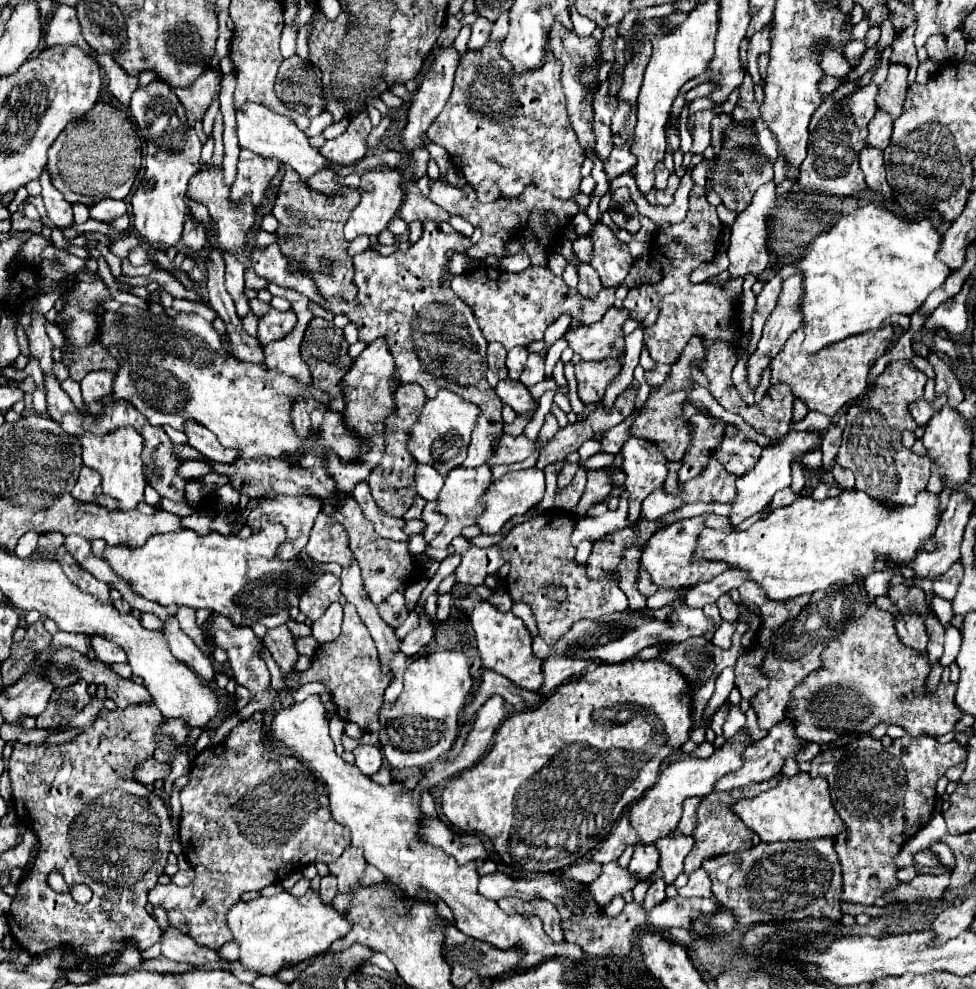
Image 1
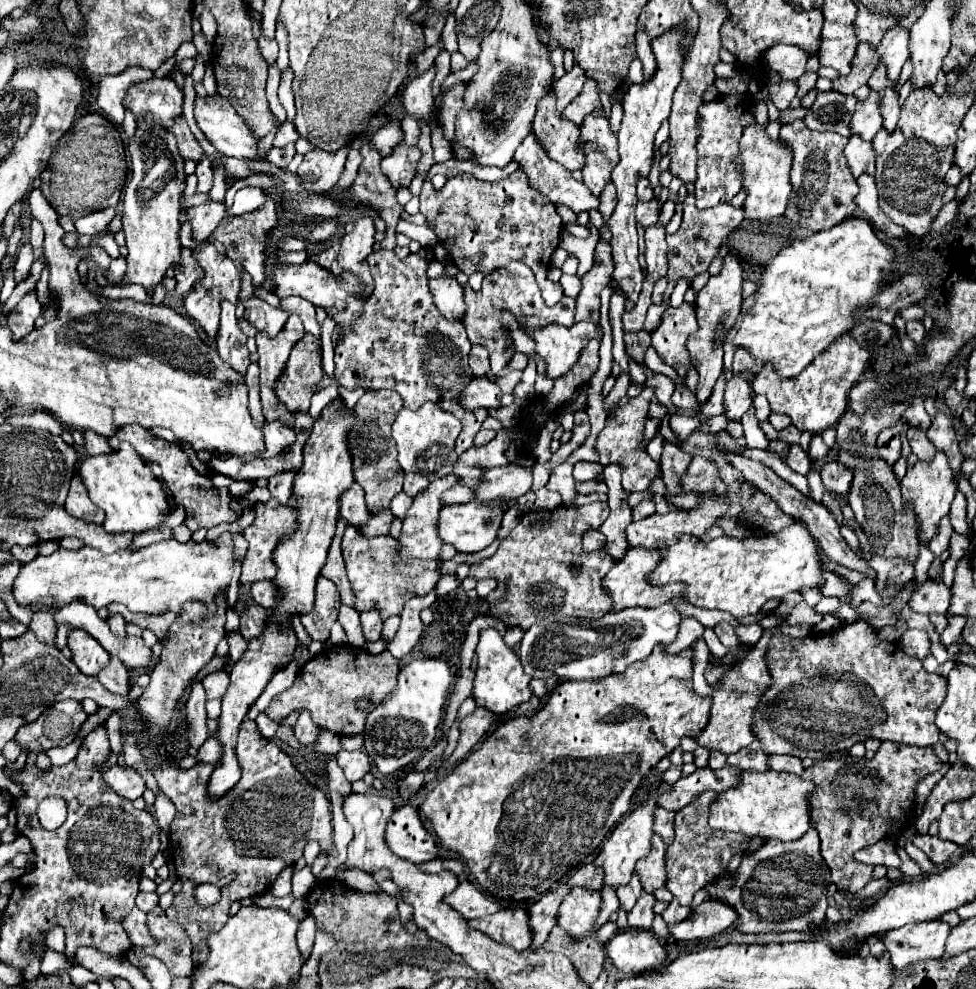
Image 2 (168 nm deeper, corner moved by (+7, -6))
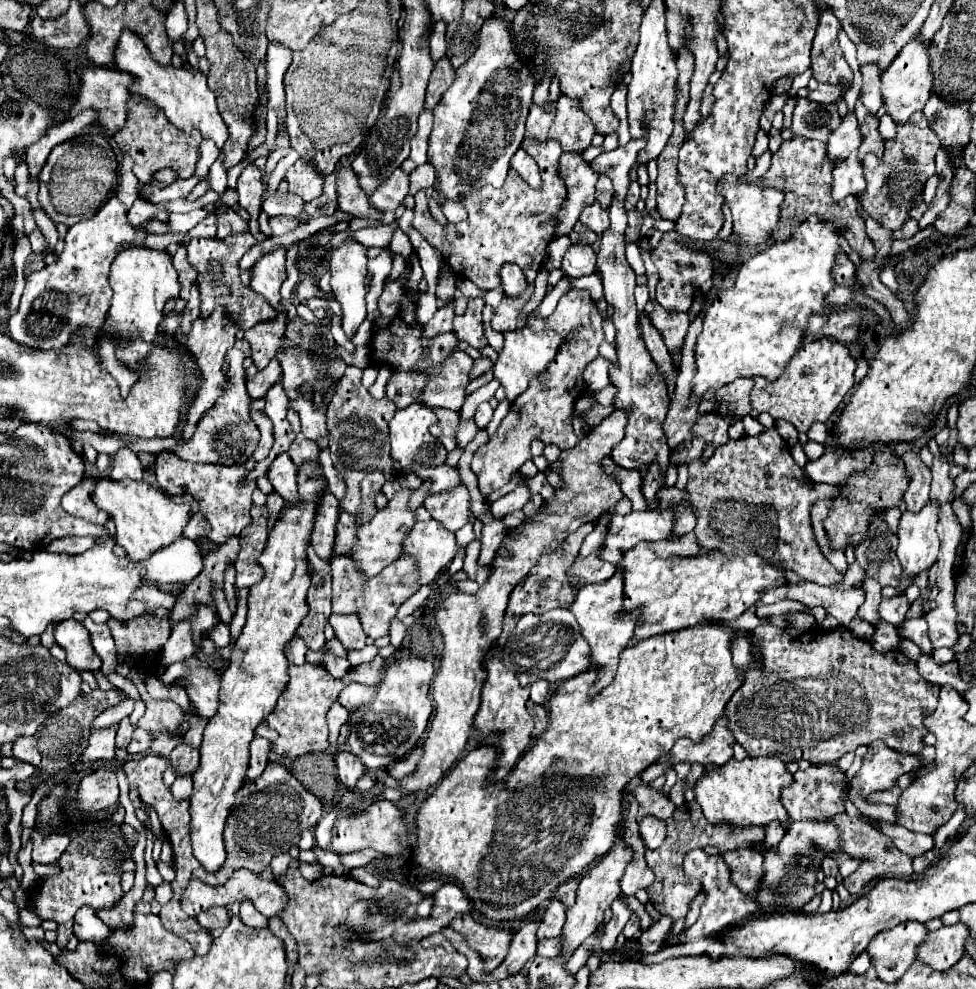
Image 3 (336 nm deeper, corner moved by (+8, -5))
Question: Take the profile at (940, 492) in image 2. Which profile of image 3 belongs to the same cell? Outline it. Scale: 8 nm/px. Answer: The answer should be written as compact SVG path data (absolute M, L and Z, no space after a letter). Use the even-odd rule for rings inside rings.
M929 502L919 514L905 512L899 522L899 546L897 560L903 568L901 586L897 586L897 594L905 594L905 590L913 584L913 578L931 568L939 554L939 538L935 532L939 508Z

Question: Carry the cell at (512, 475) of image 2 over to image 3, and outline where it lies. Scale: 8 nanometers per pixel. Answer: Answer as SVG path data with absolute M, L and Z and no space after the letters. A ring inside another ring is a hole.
M461 484L453 492L427 496L423 500L423 506L431 512L431 518L435 522L441 522L441 526L445 526L445 530L449 532L457 532L459 528L463 528L471 516L469 492Z

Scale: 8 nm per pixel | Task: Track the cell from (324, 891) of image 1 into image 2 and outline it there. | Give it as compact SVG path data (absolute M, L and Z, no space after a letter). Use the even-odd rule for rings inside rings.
M308 915L302 923L300 923L300 929L298 929L298 947L304 955L304 959L310 957L310 951L312 951L312 945L314 945L314 933L316 933L316 919L312 915Z

